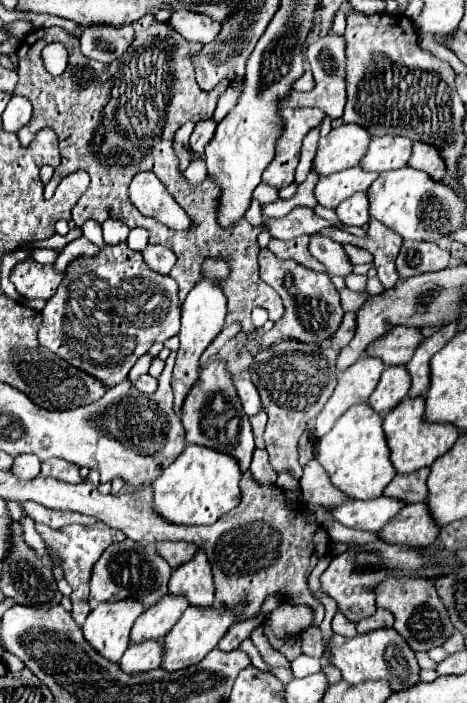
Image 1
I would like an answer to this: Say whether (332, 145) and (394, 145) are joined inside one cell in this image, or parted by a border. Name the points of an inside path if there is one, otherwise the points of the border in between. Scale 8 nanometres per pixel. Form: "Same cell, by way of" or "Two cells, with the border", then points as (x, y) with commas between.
Two cells, with the border (360, 165), (361, 160), (363, 160), (363, 156), (367, 154), (368, 143), (371, 143), (372, 137)

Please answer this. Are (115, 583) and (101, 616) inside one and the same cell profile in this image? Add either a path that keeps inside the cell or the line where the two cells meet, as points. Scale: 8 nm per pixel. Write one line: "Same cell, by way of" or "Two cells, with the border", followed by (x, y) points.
Two cells, with the border (92, 609), (106, 601), (129, 598), (140, 601), (146, 607)

